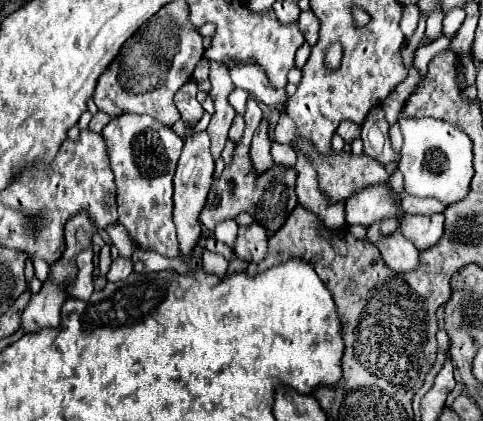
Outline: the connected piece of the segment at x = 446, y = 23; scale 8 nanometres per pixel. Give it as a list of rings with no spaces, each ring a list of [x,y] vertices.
[[[461,8],[451,10],[451,12],[445,16],[445,20],[443,20],[443,32],[445,32],[445,36],[447,36],[447,38],[453,38],[455,32],[461,28],[463,20],[465,20],[465,12],[463,12]]]

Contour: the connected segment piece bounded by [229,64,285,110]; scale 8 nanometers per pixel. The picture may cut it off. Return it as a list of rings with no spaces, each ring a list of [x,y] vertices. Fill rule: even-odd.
[[[233,64],[229,68],[229,74],[237,88],[247,90],[257,100],[265,102],[271,108],[285,108],[285,90],[275,90],[267,82],[267,76],[263,68],[259,68],[259,64]]]

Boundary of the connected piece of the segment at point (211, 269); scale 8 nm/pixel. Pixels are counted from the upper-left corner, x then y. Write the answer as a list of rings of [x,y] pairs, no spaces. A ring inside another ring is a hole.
[[[209,250],[203,252],[203,270],[205,270],[207,274],[215,274],[215,276],[223,278],[223,276],[227,274],[227,266],[229,266],[229,262],[227,262],[223,256],[213,254],[213,252],[209,252]]]

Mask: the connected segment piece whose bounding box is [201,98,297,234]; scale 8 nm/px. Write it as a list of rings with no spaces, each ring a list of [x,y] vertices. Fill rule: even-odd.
[[[249,98],[247,100],[247,112],[245,112],[245,134],[243,134],[241,142],[235,148],[233,162],[223,170],[221,178],[217,182],[213,182],[211,192],[207,196],[207,206],[201,212],[201,224],[209,230],[217,228],[217,224],[223,222],[223,220],[235,218],[239,212],[251,212],[251,208],[257,204],[257,200],[267,200],[267,230],[273,234],[283,226],[285,218],[297,206],[295,168],[283,168],[283,166],[273,164],[271,170],[263,172],[261,176],[257,176],[253,172],[251,158],[249,158],[249,144],[251,144],[251,136],[253,136],[255,128],[259,126],[261,118],[263,118],[261,108],[257,106],[257,102],[253,98]]]

